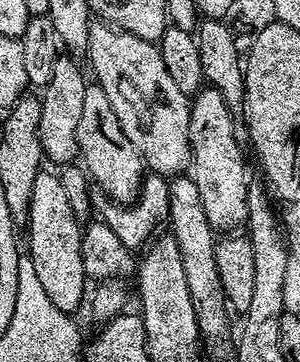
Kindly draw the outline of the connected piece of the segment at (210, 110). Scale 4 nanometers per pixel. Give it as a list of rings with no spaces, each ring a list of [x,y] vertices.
[[[211,86],[199,90],[192,98],[190,109],[190,139],[192,149],[191,176],[201,194],[205,213],[209,223],[217,231],[231,231],[237,225],[242,226],[248,213],[248,187],[251,183],[247,178],[245,157],[235,135],[234,112],[221,97],[221,93]]]

